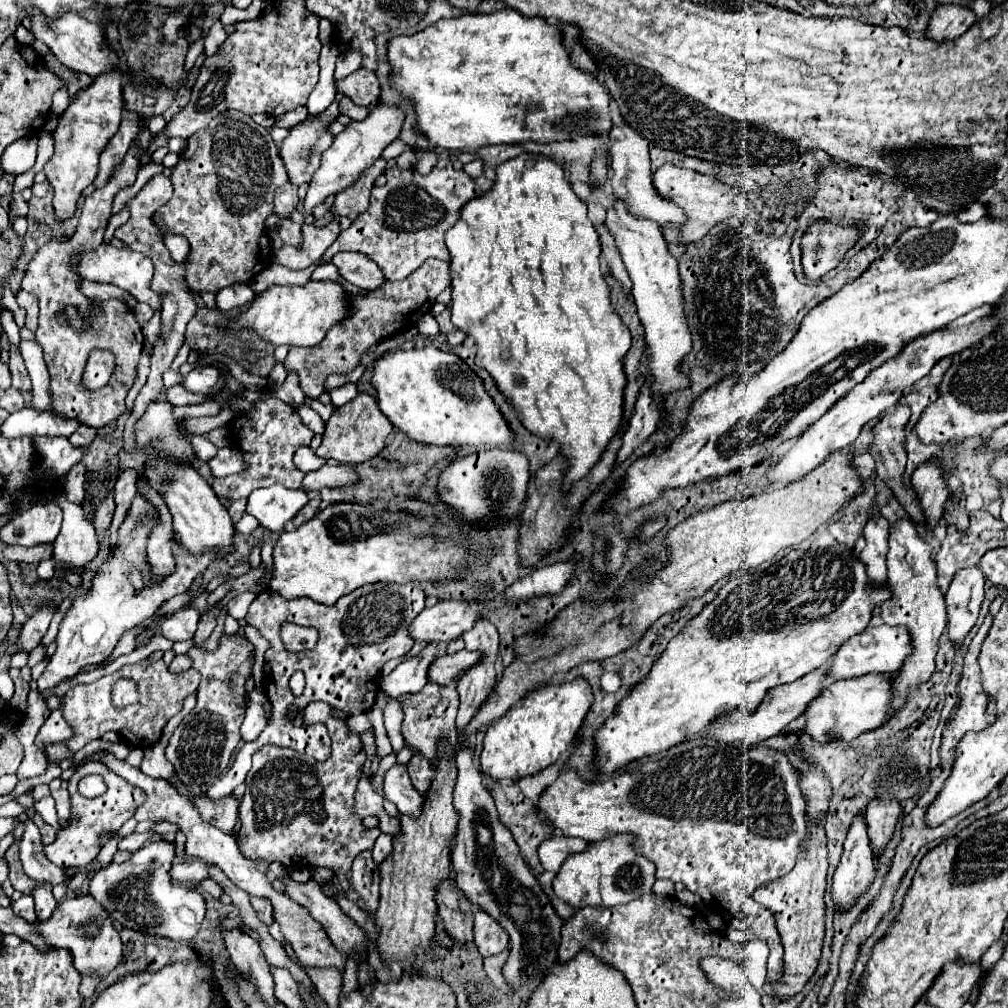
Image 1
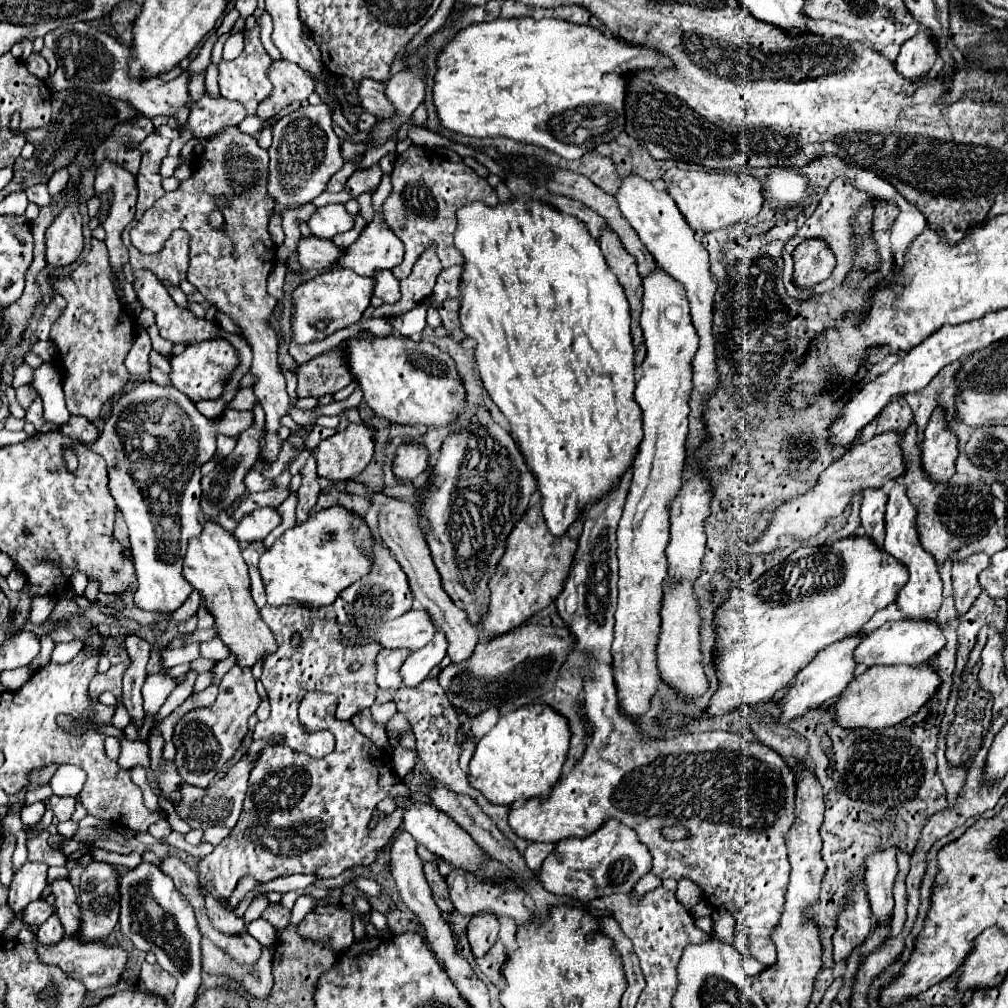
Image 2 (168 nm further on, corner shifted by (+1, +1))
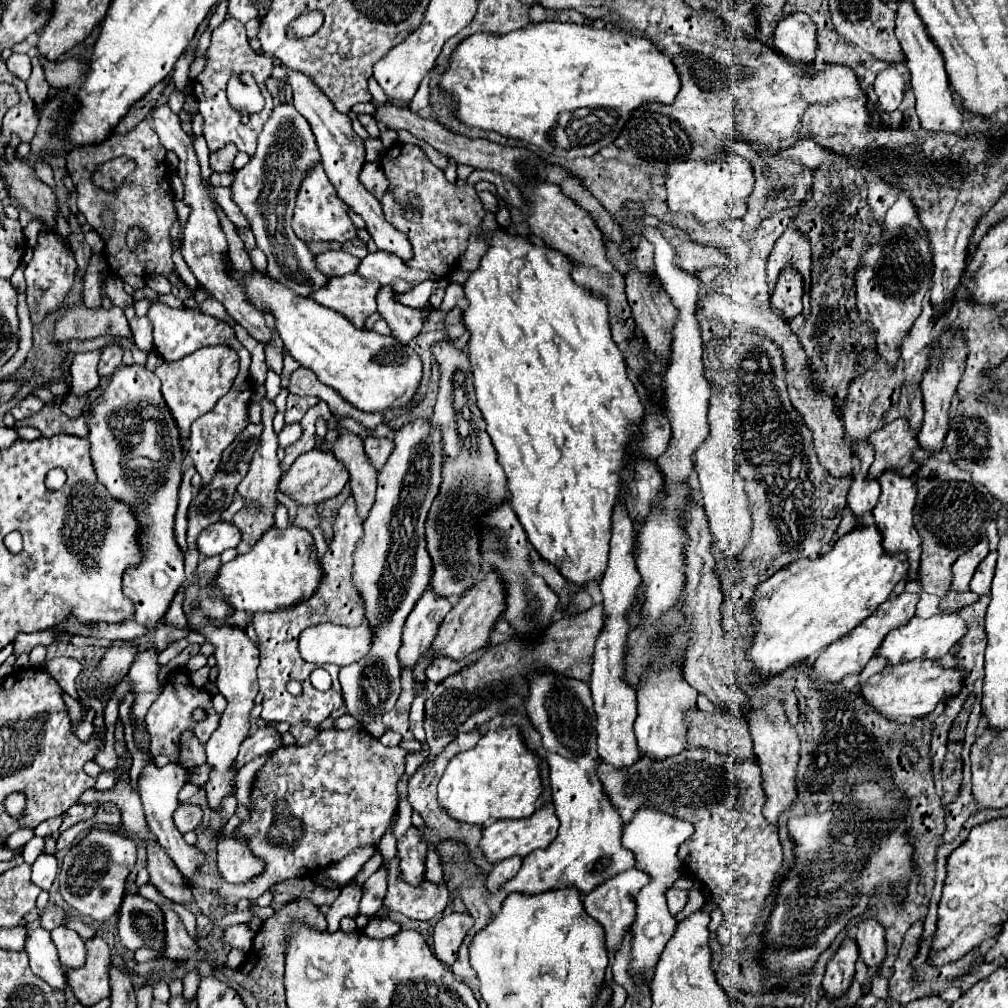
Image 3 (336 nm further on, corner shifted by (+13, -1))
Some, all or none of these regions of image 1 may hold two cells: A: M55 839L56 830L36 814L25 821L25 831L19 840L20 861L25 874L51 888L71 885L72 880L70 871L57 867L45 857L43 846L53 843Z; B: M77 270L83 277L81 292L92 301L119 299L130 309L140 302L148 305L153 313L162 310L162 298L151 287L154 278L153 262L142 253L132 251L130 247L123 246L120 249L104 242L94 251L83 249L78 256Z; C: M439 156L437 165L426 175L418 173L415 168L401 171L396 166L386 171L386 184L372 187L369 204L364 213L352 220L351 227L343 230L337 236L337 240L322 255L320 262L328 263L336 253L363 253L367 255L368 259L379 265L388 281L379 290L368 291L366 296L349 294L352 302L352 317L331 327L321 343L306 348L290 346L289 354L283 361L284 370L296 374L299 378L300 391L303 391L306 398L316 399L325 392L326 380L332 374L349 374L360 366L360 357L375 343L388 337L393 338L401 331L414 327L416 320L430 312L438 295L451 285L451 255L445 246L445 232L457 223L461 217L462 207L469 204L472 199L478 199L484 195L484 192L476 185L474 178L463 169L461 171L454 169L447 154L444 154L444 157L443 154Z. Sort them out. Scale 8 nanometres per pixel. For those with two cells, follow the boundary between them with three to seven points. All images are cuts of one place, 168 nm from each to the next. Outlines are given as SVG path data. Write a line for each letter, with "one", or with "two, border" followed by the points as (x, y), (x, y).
A: two, border (32, 817), (32, 821), (39, 832), (40, 842), (43, 845)
B: two, border (83, 280), (93, 280), (118, 286), (129, 292), (137, 302)
C: two, border (449, 262), (435, 256), (429, 256), (404, 278), (388, 281)

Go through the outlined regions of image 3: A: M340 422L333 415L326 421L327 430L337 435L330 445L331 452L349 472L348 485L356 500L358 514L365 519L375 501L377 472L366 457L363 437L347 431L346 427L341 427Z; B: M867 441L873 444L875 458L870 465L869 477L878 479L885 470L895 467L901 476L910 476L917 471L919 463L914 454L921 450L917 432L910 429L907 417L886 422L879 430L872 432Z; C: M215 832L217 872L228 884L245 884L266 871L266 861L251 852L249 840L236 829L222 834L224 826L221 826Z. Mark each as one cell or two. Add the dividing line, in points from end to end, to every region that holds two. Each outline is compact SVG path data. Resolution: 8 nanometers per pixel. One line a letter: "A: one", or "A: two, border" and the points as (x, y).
A: one
B: one
C: one

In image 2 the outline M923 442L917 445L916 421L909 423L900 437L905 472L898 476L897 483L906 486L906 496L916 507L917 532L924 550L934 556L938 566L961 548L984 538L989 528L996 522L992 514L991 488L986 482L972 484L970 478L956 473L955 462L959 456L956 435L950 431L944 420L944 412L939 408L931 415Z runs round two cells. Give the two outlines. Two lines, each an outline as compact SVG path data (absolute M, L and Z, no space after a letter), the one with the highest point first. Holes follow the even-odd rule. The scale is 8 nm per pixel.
M940 407L931 416L923 432L923 442L919 444L921 464L933 484L949 483L956 475L954 466L959 456L958 439L945 423Z
M916 421L909 423L906 431L900 437L905 472L898 476L897 483L906 486L906 496L911 504L916 507L917 532L924 550L934 556L938 566L946 561L961 548L984 538L989 528L996 522L992 514L991 488L986 482L972 484L970 478L962 473L956 473L952 482L933 484L926 476L921 464L921 451L917 445Z

